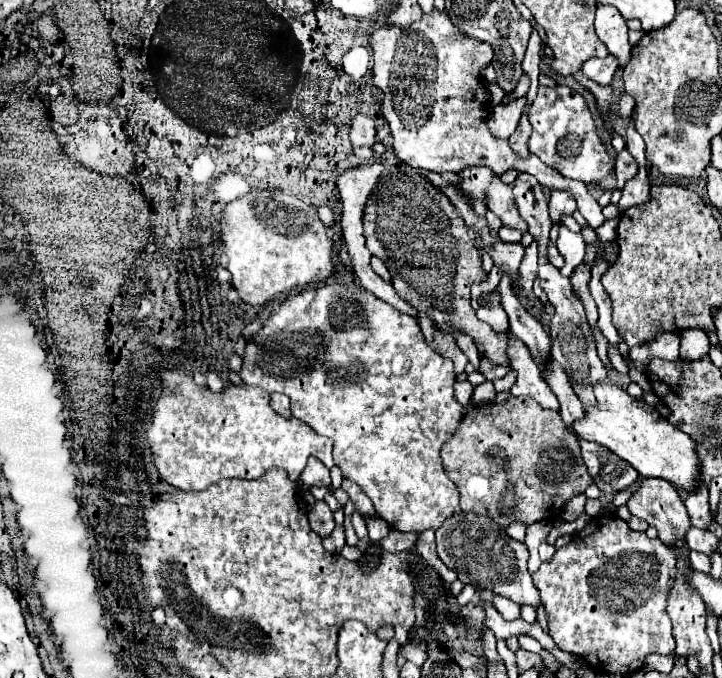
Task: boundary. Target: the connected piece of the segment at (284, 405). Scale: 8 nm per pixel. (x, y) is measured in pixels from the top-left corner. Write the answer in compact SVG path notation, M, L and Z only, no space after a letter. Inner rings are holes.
M271 394L271 408L275 408L277 414L283 414L285 418L291 418L287 396L283 396L283 394Z

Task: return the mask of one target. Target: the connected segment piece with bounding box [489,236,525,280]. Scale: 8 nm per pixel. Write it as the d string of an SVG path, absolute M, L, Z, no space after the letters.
M489 236L489 246L493 248L489 252L489 256L493 258L493 264L499 266L505 274L509 274L515 280L518 277L519 264L523 260L525 248L521 244L501 242L495 236Z

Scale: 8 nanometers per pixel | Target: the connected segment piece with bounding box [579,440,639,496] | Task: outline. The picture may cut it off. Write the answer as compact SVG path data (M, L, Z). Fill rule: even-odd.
M581 440L579 444L587 470L603 494L611 496L639 480L635 468L631 468L631 464L623 464L623 460L619 460L619 456L613 452L607 452L607 448L599 448L599 444L587 444L587 440Z

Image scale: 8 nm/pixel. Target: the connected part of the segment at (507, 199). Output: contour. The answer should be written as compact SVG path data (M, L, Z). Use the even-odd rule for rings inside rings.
M493 178L493 182L485 190L485 196L487 196L487 208L493 210L505 226L527 232L527 224L523 224L523 220L519 216L519 210L517 210L509 184L503 184L499 178Z

